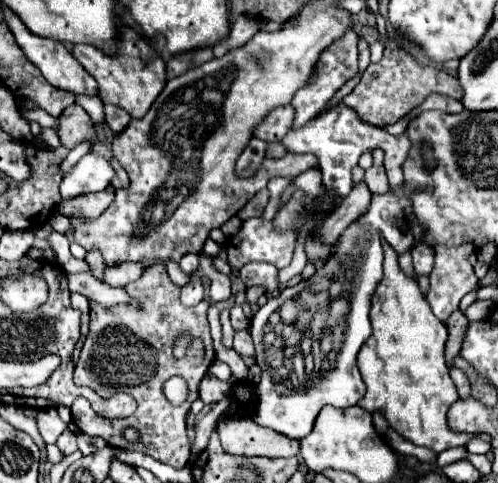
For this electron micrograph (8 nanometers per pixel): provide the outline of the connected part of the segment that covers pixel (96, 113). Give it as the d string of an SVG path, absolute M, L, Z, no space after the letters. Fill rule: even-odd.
M77 96L77 100L75 100L75 102L77 102L77 104L81 104L81 106L87 110L87 114L89 114L89 116L91 116L91 120L95 122L95 126L105 122L103 102L101 102L99 98L91 98L91 96Z

